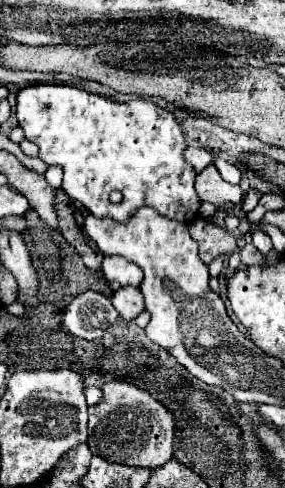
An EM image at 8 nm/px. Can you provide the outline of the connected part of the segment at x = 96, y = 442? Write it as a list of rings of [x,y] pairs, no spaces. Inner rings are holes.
[[[107,380],[101,386],[103,400],[95,406],[89,406],[89,448],[95,456],[109,462],[127,464],[127,466],[145,466],[157,468],[173,458],[173,438],[175,438],[175,420],[173,414],[159,404],[149,392],[125,384],[123,380]]]

